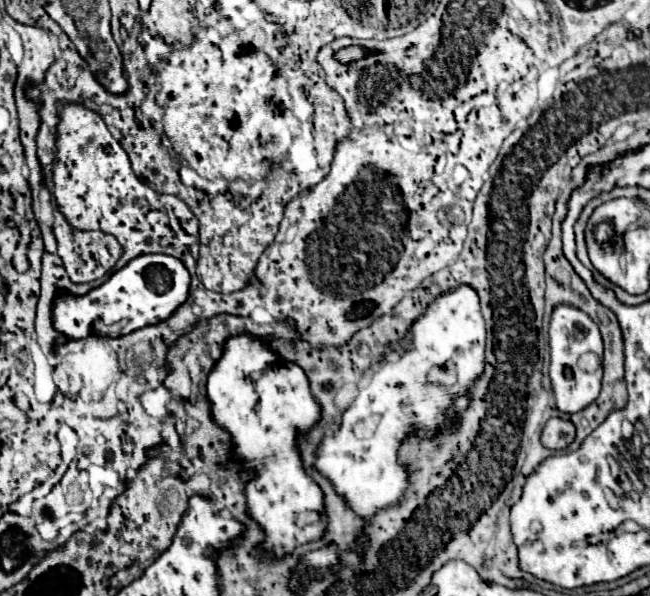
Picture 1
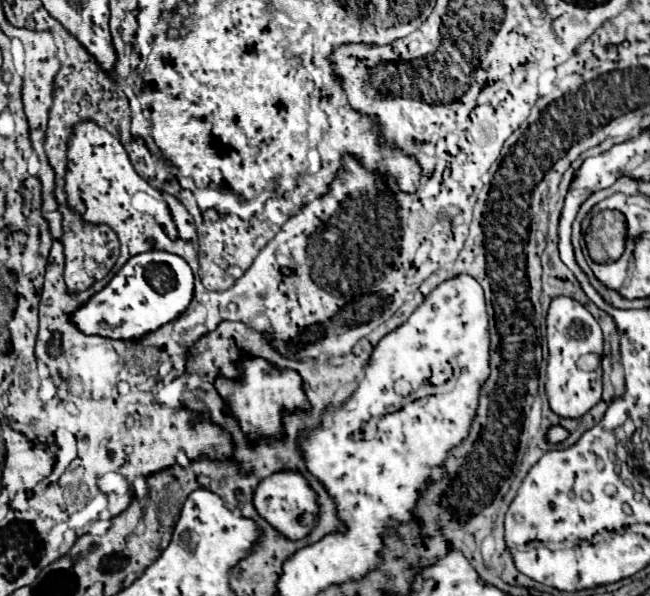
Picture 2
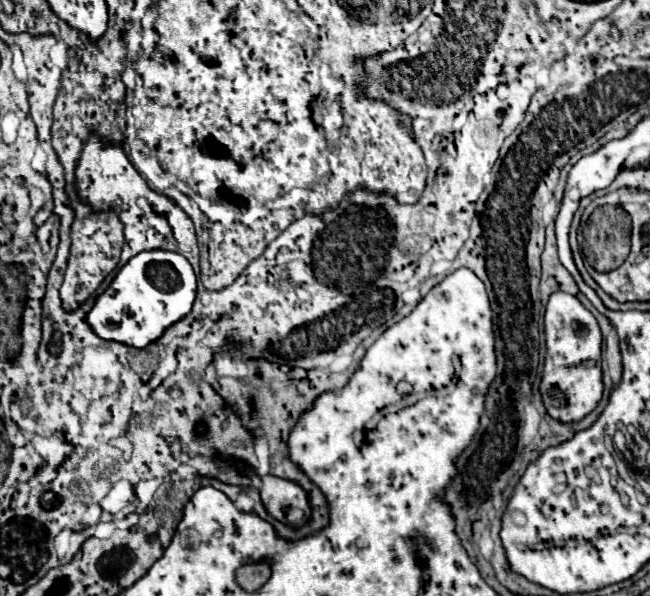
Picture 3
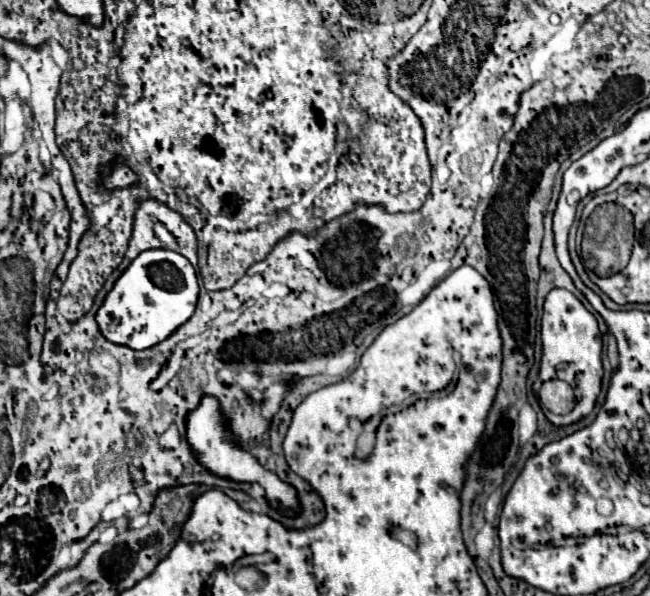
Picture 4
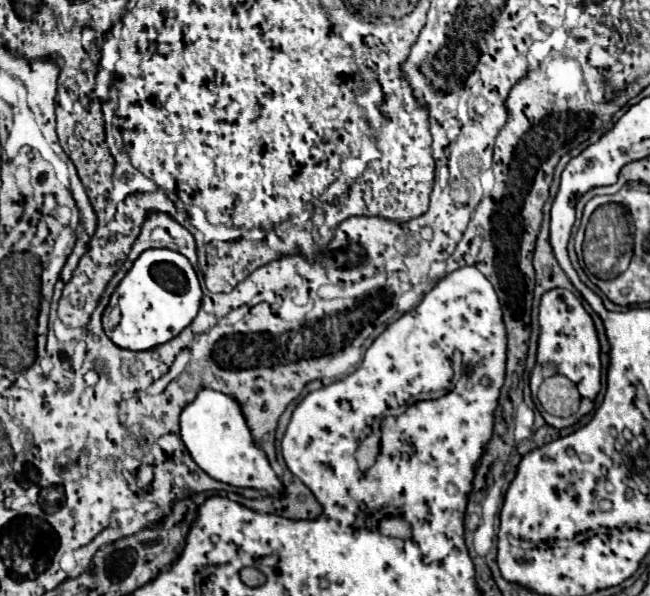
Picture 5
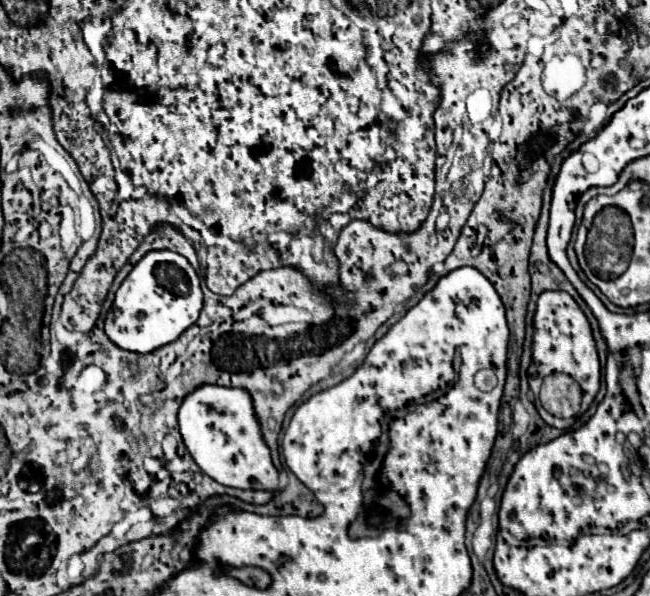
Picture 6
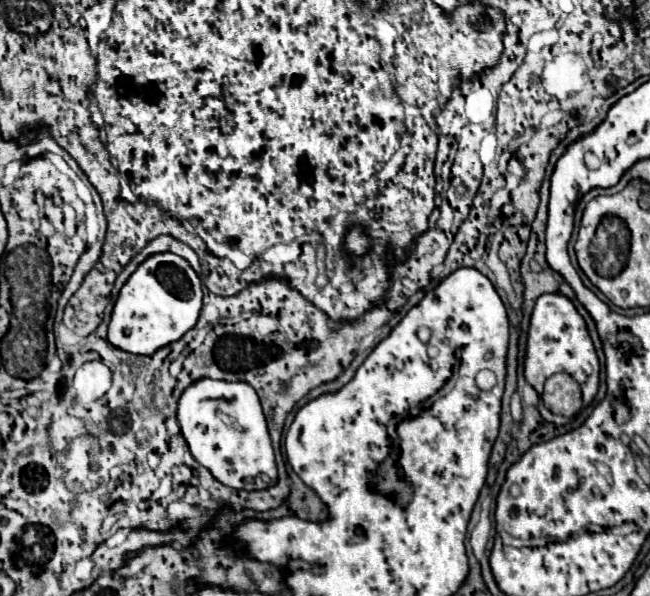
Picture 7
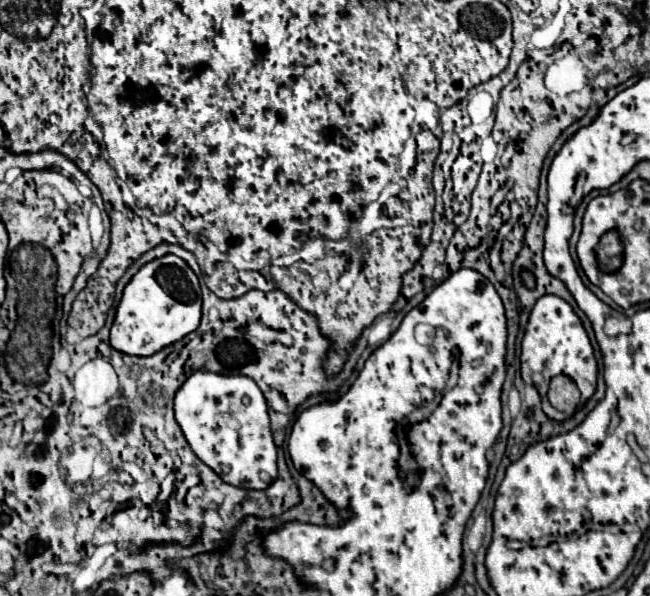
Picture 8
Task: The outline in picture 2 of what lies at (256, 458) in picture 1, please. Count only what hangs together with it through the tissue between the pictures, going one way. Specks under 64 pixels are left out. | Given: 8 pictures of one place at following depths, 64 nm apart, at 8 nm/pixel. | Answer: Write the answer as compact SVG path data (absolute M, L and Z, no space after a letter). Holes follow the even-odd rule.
M248 358L244 362L244 378L242 382L230 382L224 378L216 380L216 388L230 406L230 412L242 422L244 432L252 440L258 436L272 436L280 438L280 420L282 420L282 410L294 410L294 408L308 408L308 400L302 392L302 380L296 372L292 370L278 370L272 368L268 362L262 358ZM278 472L276 476L264 478L252 502L260 516L288 538L304 538L312 530L312 524L316 524L316 494L308 488L306 480L294 472Z

